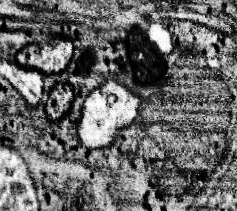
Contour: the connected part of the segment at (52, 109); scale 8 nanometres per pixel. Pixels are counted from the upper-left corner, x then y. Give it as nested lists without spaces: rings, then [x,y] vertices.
[[[58,84],[58,86],[52,88],[52,92],[48,96],[48,102],[44,106],[50,122],[56,122],[56,120],[60,120],[60,118],[66,116],[66,112],[72,106],[72,98],[74,98],[72,94],[74,92],[72,92],[70,84]]]

